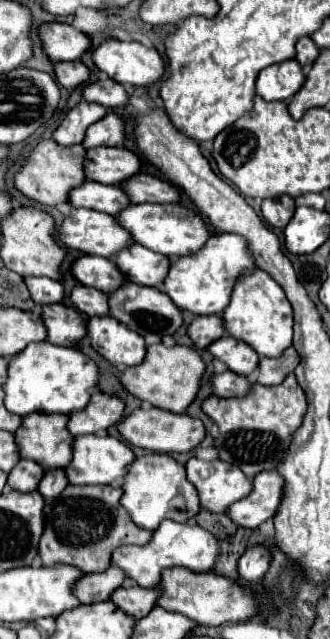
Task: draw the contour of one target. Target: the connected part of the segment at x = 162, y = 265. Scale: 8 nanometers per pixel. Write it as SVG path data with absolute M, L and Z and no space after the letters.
M130 243L126 249L114 255L114 263L132 283L148 287L162 287L170 269L168 257L162 257L138 243Z

